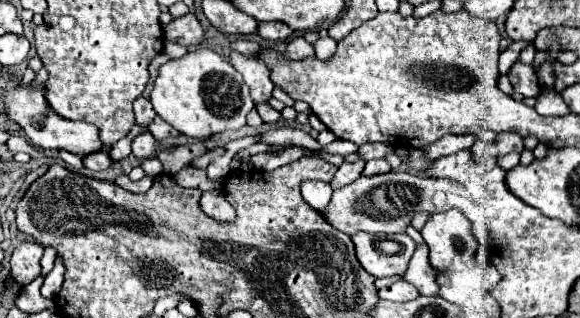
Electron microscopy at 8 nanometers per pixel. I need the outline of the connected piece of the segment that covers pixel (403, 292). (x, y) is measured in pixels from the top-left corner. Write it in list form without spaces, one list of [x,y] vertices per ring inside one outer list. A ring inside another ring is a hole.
[[[400,280],[400,282],[396,282],[396,284],[380,290],[380,298],[382,300],[394,300],[394,302],[408,302],[408,300],[414,300],[418,296],[420,294],[418,294],[416,286],[408,284],[406,280]]]

